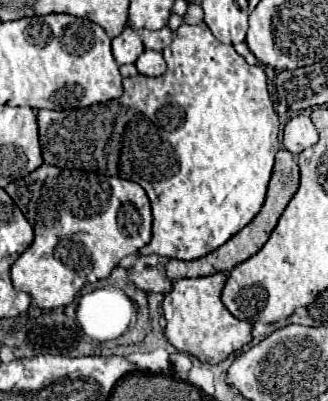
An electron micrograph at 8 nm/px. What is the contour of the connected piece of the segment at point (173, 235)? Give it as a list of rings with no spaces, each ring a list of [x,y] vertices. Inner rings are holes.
[[[202,21],[198,25],[188,25],[182,23],[174,31],[172,43],[164,49],[164,59],[168,63],[168,69],[160,77],[146,77],[146,75],[136,75],[136,77],[126,77],[124,79],[124,95],[117,100],[105,103],[90,105],[86,109],[70,109],[70,111],[48,111],[42,109],[38,113],[38,127],[40,127],[40,145],[42,145],[42,157],[46,165],[56,165],[60,169],[80,169],[80,171],[98,173],[108,177],[122,177],[128,181],[136,181],[146,193],[148,199],[152,201],[152,215],[154,215],[154,225],[152,225],[152,241],[140,249],[142,255],[162,255],[162,257],[172,257],[172,259],[200,259],[208,255],[210,251],[218,249],[224,245],[232,235],[236,235],[240,229],[244,229],[256,213],[262,209],[264,197],[266,197],[267,187],[272,175],[274,166],[274,155],[278,151],[278,131],[279,118],[274,113],[272,99],[268,95],[268,83],[266,83],[266,73],[260,65],[248,65],[242,55],[234,51],[232,45],[220,43],[208,25]]]

